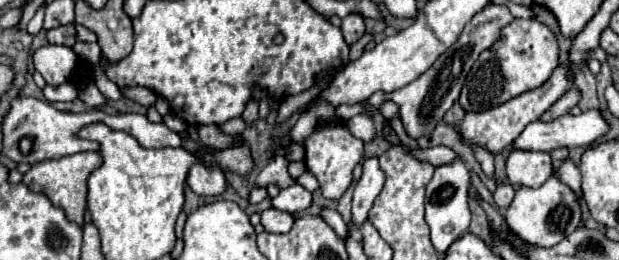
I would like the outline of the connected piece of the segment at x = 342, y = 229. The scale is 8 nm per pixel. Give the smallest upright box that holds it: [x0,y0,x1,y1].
[322,208,348,240]

